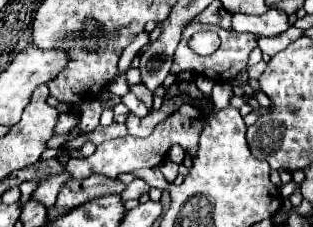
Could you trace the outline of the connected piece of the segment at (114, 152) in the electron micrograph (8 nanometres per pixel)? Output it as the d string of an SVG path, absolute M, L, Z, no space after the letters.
M183 105L179 111L175 111L165 121L161 121L149 137L137 139L137 137L127 135L123 139L105 141L97 147L97 151L91 157L69 159L65 167L67 167L67 171L71 171L71 175L75 179L87 179L89 175L95 175L95 173L101 173L101 175L107 175L109 179L115 179L117 175L129 173L129 171L139 169L139 167L157 167L165 159L169 147L175 145L175 143L181 145L189 157L195 157L197 149L199 149L201 131L203 131L203 113L193 105Z

